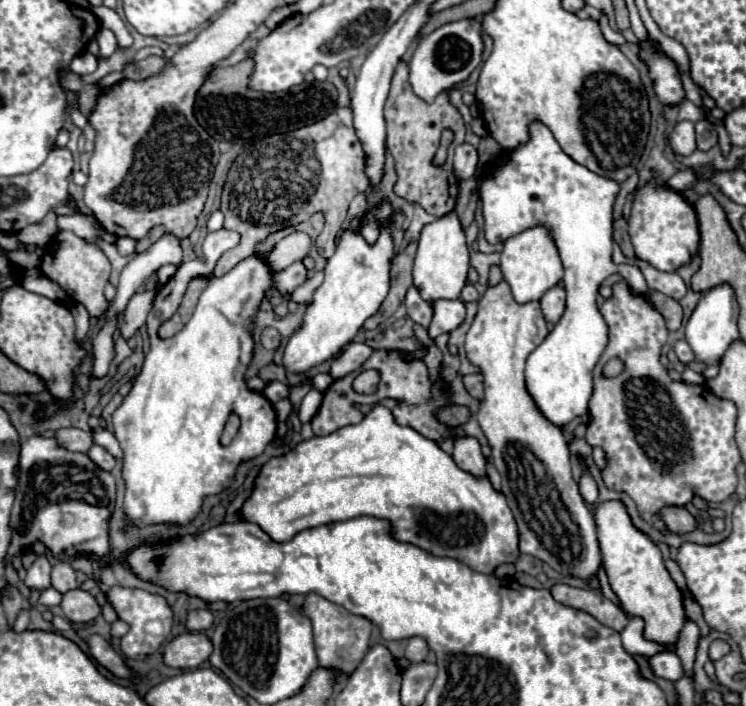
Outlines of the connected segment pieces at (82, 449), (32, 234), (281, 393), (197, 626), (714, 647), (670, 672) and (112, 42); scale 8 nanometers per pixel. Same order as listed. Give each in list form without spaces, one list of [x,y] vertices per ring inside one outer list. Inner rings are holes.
[[[63,427],[55,431],[55,439],[61,447],[67,447],[69,451],[77,451],[77,453],[87,453],[89,447],[93,445],[91,433],[81,431],[77,427]]]
[[[49,211],[43,217],[43,223],[33,223],[31,227],[25,227],[23,231],[17,233],[17,239],[27,243],[27,245],[35,245],[35,247],[47,247],[47,243],[53,239],[57,225],[55,225],[55,211]]]
[[[271,381],[271,383],[265,385],[263,395],[275,405],[279,399],[285,399],[289,395],[289,387],[283,385],[283,383],[279,383],[279,381]]]
[[[209,609],[191,611],[187,615],[187,629],[191,631],[207,631],[213,625],[213,613]]]
[[[717,639],[715,643],[711,643],[711,647],[709,647],[709,657],[711,659],[715,659],[715,661],[719,661],[723,655],[727,655],[729,653],[729,643],[727,641],[723,641],[723,639]]]
[[[673,651],[653,655],[649,659],[649,665],[651,665],[651,669],[657,677],[663,677],[663,679],[669,679],[669,681],[677,681],[677,679],[683,677],[681,659]]]
[[[101,29],[101,31],[99,31],[97,43],[99,43],[99,57],[97,57],[97,59],[111,57],[113,51],[117,49],[117,37],[115,37],[115,33],[109,31],[109,29]]]

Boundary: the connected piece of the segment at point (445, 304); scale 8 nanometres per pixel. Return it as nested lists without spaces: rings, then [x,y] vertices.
[[[439,299],[433,303],[433,321],[429,325],[429,337],[435,339],[437,335],[441,333],[449,333],[453,329],[457,329],[463,319],[465,319],[465,305],[463,301],[445,301],[445,299]]]

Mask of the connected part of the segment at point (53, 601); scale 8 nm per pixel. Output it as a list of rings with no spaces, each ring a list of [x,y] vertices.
[[[50,587],[41,593],[38,603],[46,607],[57,606],[61,603],[61,599],[62,594]]]

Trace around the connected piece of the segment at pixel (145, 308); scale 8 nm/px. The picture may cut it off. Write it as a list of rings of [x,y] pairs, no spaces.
[[[147,289],[147,291],[141,291],[141,293],[135,293],[131,297],[131,301],[127,303],[127,309],[125,309],[125,315],[123,315],[123,323],[119,327],[121,335],[125,339],[133,337],[137,333],[137,329],[145,323],[149,311],[151,311],[151,305],[153,305],[153,299],[155,299],[155,291],[153,289]]]

